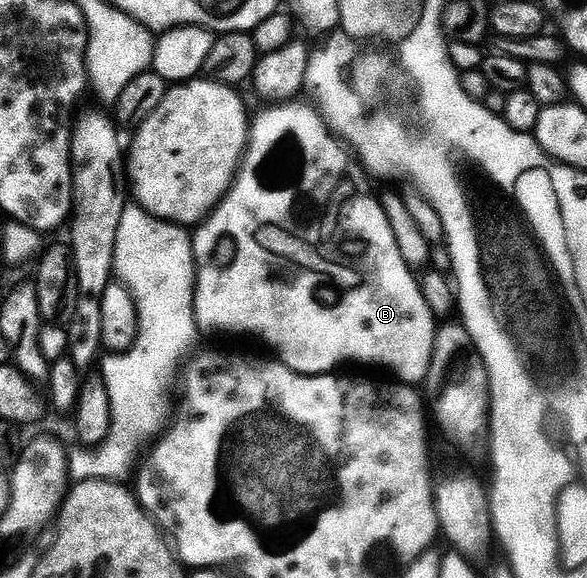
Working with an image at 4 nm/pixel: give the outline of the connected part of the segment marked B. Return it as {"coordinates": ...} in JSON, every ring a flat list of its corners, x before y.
{"coordinates":[[287,100,287,101,285,101,285,102,280,102,280,103,277,103,277,104,270,104,270,105,267,105,267,107,268,107,268,108,267,108,267,110,262,110,262,111,260,111,260,112,259,112,259,114,258,114,258,115,256,115,256,116,255,116,255,115,253,115,253,118,252,118,252,121,251,121,251,123,250,123,250,136,249,136,249,138,247,138,247,140,246,140,246,153,245,153,245,154,243,154,243,155,242,155,242,164,241,164,241,166,239,166,239,167,238,167,238,175,236,175,236,176,235,176,235,177,234,177,234,183,233,183,233,184,232,184,232,185,231,185,231,186,230,186,230,191,228,191,228,193,227,193,227,194,226,194,226,195,224,195,224,196,223,196,223,197,222,197,222,202,221,202,221,204,219,204,219,206,217,206,217,208,216,208,216,209,214,209,214,211,213,211,213,212,211,212,211,213,210,213,210,215,208,215,208,217,207,217,207,218,205,218,205,219,204,219,204,221,202,221,202,223,201,223,201,224,200,224,200,225,199,225,199,226,198,226,198,227,197,227,197,229,195,229,195,230,194,230,194,231,193,231,193,234,192,234,192,255,193,255,193,260,194,260,194,265,195,265,195,267,196,267,196,281,195,281,195,284,194,284,194,320,195,320,195,322,197,322,197,324,198,324,198,328,199,328,199,331,202,331,202,332,206,332,206,330,215,330,215,332,216,332,216,333,218,333,218,334,251,334,251,336,252,336,252,337,254,337,254,338,259,338,259,340,260,340,260,341,262,341,262,342,263,342,263,344,264,344,264,345,266,345,266,346,267,346,267,348,268,348,268,349,270,349,270,350,267,350,267,351,270,351,270,352,272,352,272,354,273,354,273,357,275,357,275,358,277,358,277,359,278,359,278,361,280,361,280,362,282,362,282,363,284,363,284,365,286,365,286,366,287,366,287,367,288,367,288,368,292,368,292,369,293,369,293,370,295,370,295,371,296,371,296,372,300,372,300,373,301,373,301,374,333,374,333,373,335,373,335,371,337,371,337,370,338,370,338,369,339,369,339,368,346,368,346,367,342,367,342,366,346,366,346,365,348,365,348,364,349,364,349,362,355,362,355,364,356,364,356,365,358,365,358,366,379,366,379,368,380,368,380,369,382,369,382,370,387,370,387,372,388,372,388,373,390,373,390,374,387,374,387,375,390,375,390,376,393,376,393,377,394,377,394,378,395,378,395,379,397,379,397,381,400,381,400,382,404,382,404,383,406,383,406,385,408,385,408,386,413,386,413,387,417,387,417,386,418,386,418,385,419,385,419,383,418,383,418,382,422,382,422,381,424,381,424,380,425,380,425,378,427,378,427,379,429,379,429,378,430,378,430,377,431,377,431,372,430,372,430,365,432,365,432,364,433,364,433,363,434,363,434,341,435,341,435,340,436,340,436,336,437,336,437,335,438,335,438,328,439,328,439,323,438,323,438,322,437,322,437,321,436,321,436,315,435,315,435,314,434,314,434,313,433,313,433,312,432,312,432,308,428,308,428,300,424,300,424,292,423,292,423,291,422,291,422,283,421,283,421,281,419,281,419,279,418,279,418,278,417,278,417,277,416,277,416,274,415,274,415,271,414,271,414,270,413,270,413,269,412,269,412,268,411,268,411,267,410,267,410,265,408,265,408,263,407,263,407,262,406,262,406,261,405,261,405,260,404,260,404,256,400,256,400,248,399,248,399,247,397,247,397,245,396,245,396,236,395,236,395,235,394,235,394,233,393,233,393,232,392,232,392,224,391,224,391,223,390,223,390,221,389,221,389,220,388,220,388,216,387,216,387,215,386,215,386,213,385,213,385,212,384,212,384,208,383,208,383,207,382,207,382,203,381,203,381,201,379,201,379,199,378,199,378,198,377,198,377,197,375,197,375,198,373,198,373,196,372,196,372,195,370,195,370,190,369,190,369,188,368,188,368,187,366,187,366,182,367,182,367,179,366,179,366,178,365,178,365,177,363,177,363,174,364,174,364,170,363,170,363,167,362,167,362,166,361,166,361,165,359,165,359,163,358,163,358,162,357,162,357,161,355,161,355,159,354,159,354,158,353,158,353,157,352,157,352,154,351,154,351,151,350,151,350,150,349,150,349,149,347,149,347,147,346,147,346,146,345,146,345,145,343,145,343,143,342,143,342,142,341,142,341,141,339,141,339,139,338,139,338,138,337,138,337,137,334,137,334,136,333,136,333,135,332,135,332,132,331,132,331,130,330,130,330,128,329,128,329,127,328,127,328,126,326,126,326,124,325,124,325,123,324,123,324,121,322,121,322,118,321,118,321,115,320,115,320,114,318,114,318,112,317,112,317,111,316,111,316,110,315,110,315,107,314,107,314,106,313,106,313,105,311,105,311,103,310,103,310,106,309,106,309,104,308,104,308,103,306,103,306,102,298,102,298,101,300,101,300,100]]}

